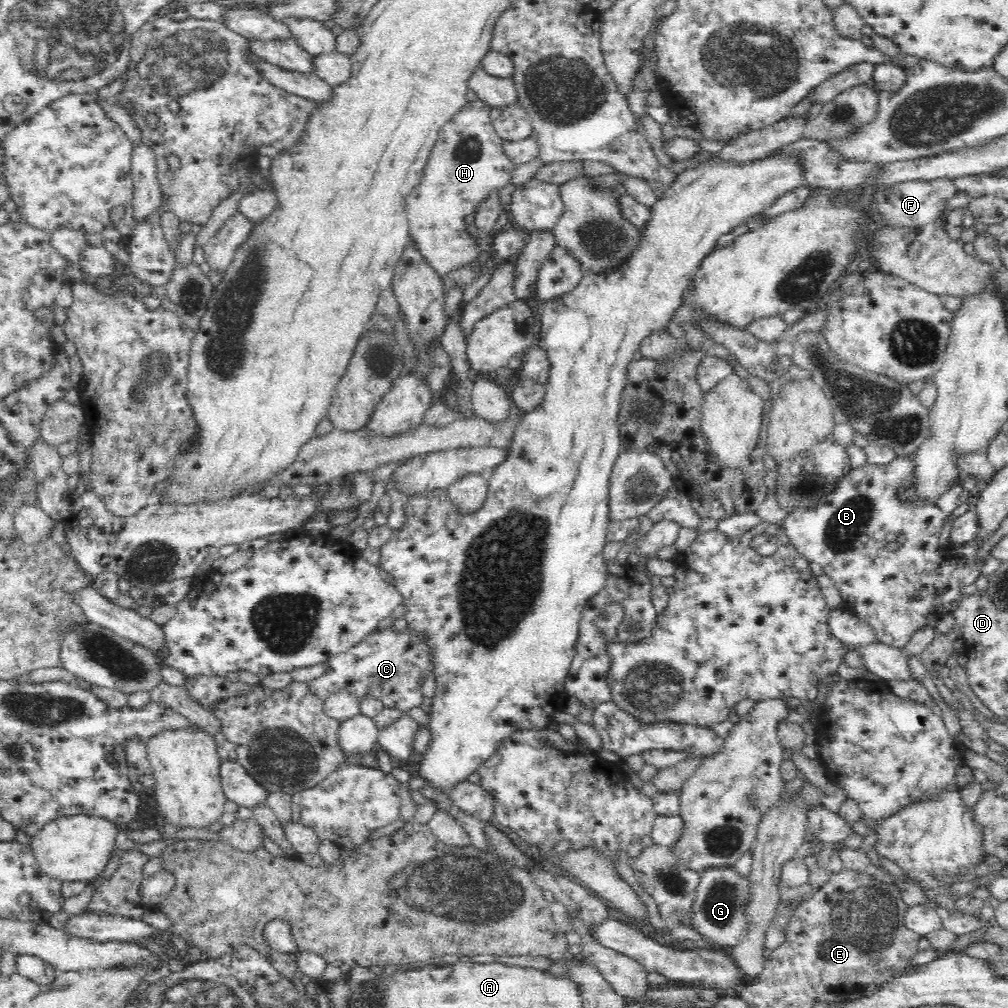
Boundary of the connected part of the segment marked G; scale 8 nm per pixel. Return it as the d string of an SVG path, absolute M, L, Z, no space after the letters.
M730 867L702 872L698 896L693 904L693 922L698 933L709 941L707 945L734 947L747 933L744 904L748 902L748 879L738 878Z

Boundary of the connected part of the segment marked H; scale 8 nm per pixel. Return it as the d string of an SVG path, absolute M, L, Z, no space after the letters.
M483 100L466 102L464 108L455 114L454 119L440 129L438 140L422 170L418 186L410 192L407 198L409 234L420 245L422 254L440 276L444 272L450 272L454 268L460 268L471 261L476 261L483 255L478 237L470 235L470 232L466 230L466 216L476 210L480 200L486 198L486 194L492 188L506 186L510 182L512 170L516 167L502 151L503 138L492 125L490 112L491 107Z

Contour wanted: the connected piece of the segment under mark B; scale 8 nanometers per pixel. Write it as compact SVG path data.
M908 456L896 457L886 465L870 465L865 463L863 466L854 468L854 470L851 469L837 481L834 491L823 495L818 499L818 503L792 508L793 510L789 512L783 526L785 534L792 541L798 554L802 555L810 563L817 562L822 566L823 573L831 579L836 589L840 591L843 607L848 608L850 611L854 611L862 620L871 624L878 635L880 643L886 643L898 648L902 648L916 630L920 630L922 626L926 625L926 616L929 616L930 614L940 616L943 613L952 613L953 610L958 607L959 601L963 598L961 595L961 588L965 585L972 584L978 578L980 566L982 566L982 563L984 562L956 561L954 557L950 556L947 549L941 548L938 545L945 517L948 517L960 504L968 502L968 492L961 484L958 484L958 488L955 488L954 492L942 496L940 500L936 500L934 504L930 503L928 507L922 507L922 510L920 507L914 507L914 510L912 511L911 508L902 506L902 498L906 498L904 488L908 486L908 481L911 480L911 464L907 463L907 458Z

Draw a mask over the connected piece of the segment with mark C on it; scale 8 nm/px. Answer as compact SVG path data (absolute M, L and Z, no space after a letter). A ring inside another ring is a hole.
M390 628L376 630L350 650L327 660L326 664L330 666L327 673L307 682L309 691L322 700L342 686L347 686L350 692L360 697L369 692L380 698L386 707L400 714L406 714L426 700L421 686L423 675L431 670L430 661L407 629L400 633L394 633Z

